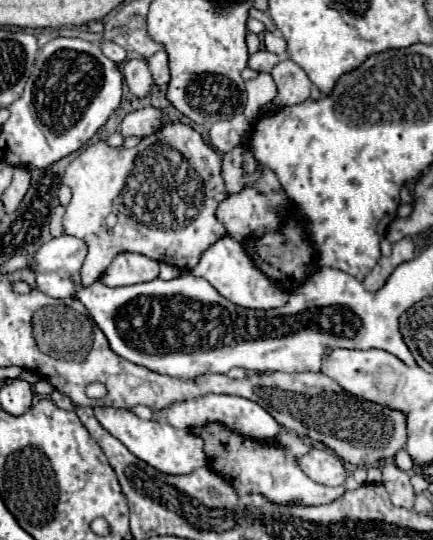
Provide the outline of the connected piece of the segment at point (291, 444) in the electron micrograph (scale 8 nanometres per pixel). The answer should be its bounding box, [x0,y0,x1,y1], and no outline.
[190,422,346,506]

